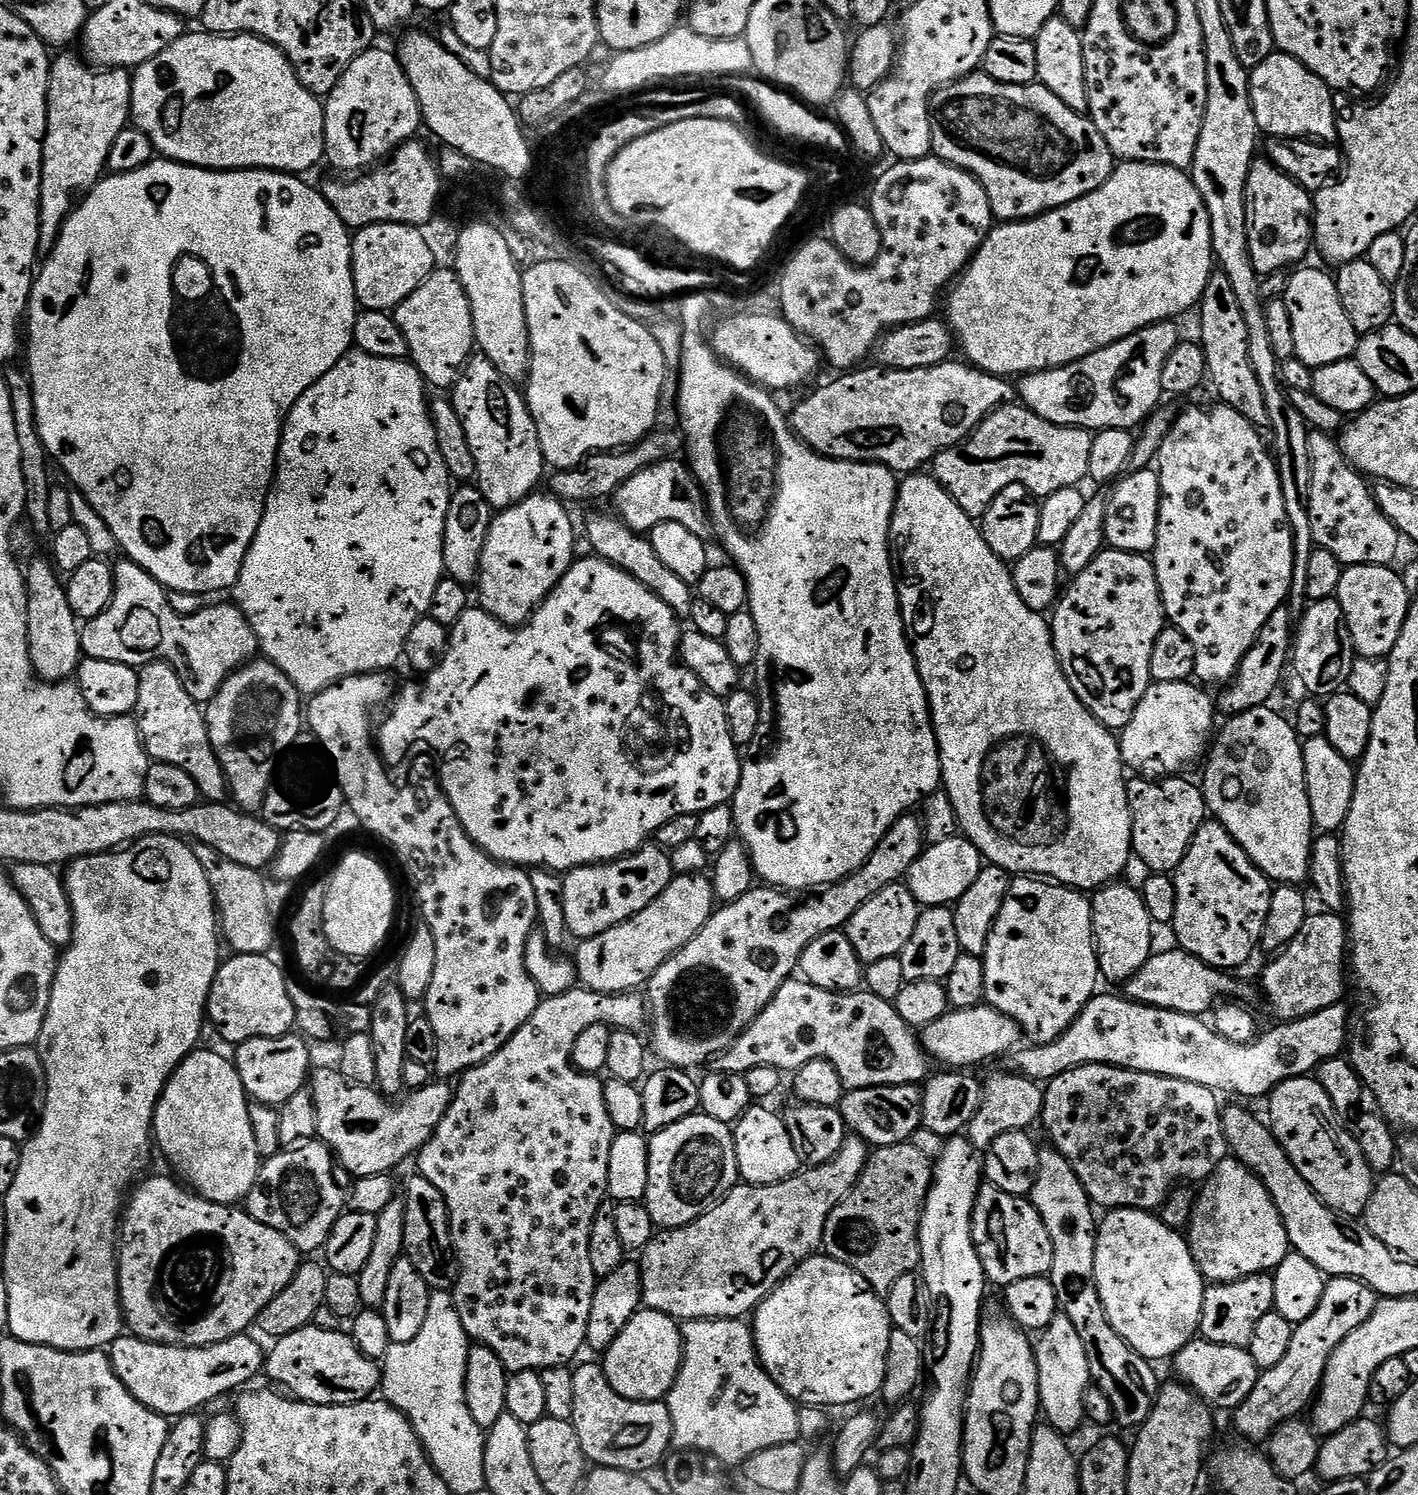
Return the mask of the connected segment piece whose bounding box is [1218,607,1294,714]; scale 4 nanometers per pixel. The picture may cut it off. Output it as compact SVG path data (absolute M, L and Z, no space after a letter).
M1287 607L1274 610L1270 622L1262 626L1260 635L1256 637L1254 646L1242 658L1240 668L1236 671L1236 676L1228 681L1224 692L1218 698L1218 708L1222 713L1235 714L1245 712L1251 708L1262 708L1269 703L1268 700L1276 692L1276 687L1280 684L1280 679L1284 676L1284 667L1290 664L1290 649L1294 644L1294 616L1288 613Z

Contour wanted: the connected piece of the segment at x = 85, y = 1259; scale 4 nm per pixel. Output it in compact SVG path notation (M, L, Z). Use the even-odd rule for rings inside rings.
M147 836L141 840L136 840L115 852L103 852L97 856L83 856L72 861L67 865L66 871L62 876L64 889L68 892L68 905L74 910L74 926L72 934L68 941L68 947L63 949L56 965L56 977L50 990L50 1006L48 1007L48 1017L42 1022L40 1036L36 1039L35 1049L40 1055L40 1062L44 1067L44 1110L40 1114L39 1121L36 1125L35 1132L28 1137L20 1153L18 1162L18 1174L14 1174L14 1186L10 1186L7 1196L3 1197L2 1207L6 1210L6 1250L2 1253L4 1260L4 1272L2 1279L6 1282L6 1294L8 1295L8 1326L7 1331L13 1337L27 1344L41 1344L57 1348L63 1352L95 1352L97 1350L107 1349L116 1341L117 1336L122 1332L122 1313L120 1310L120 1285L118 1283L118 1229L122 1219L122 1209L126 1203L126 1197L131 1193L134 1182L139 1181L141 1177L149 1171L148 1159L154 1156L154 1121L156 1119L156 1103L160 1100L160 1095L164 1093L164 1088L168 1084L168 1079L175 1072L176 1067L180 1065L197 1047L200 1040L200 1031L206 1028L206 1013L208 1010L208 995L212 989L212 983L216 977L216 971L222 963L220 956L220 944L222 948L222 936L218 931L218 917L216 915L216 899L210 890L210 878L206 878L206 870L198 858L194 858L191 847L183 839L174 836Z

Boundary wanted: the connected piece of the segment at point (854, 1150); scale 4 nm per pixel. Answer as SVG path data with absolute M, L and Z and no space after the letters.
M849 1135L845 1139L843 1146L840 1147L840 1152L830 1162L805 1167L803 1170L797 1172L796 1175L791 1176L786 1182L778 1182L770 1186L757 1186L756 1184L746 1184L743 1182L737 1183L736 1187L723 1200L718 1201L709 1212L702 1214L694 1222L690 1222L681 1228L673 1228L665 1231L661 1235L664 1236L661 1240L660 1237L653 1238L638 1256L640 1266L640 1295L643 1307L652 1308L656 1312L666 1314L671 1320L677 1322L685 1320L739 1320L747 1317L749 1314L755 1313L756 1307L778 1287L781 1280L785 1280L803 1260L807 1260L809 1256L813 1255L823 1245L826 1218L830 1218L834 1206L838 1206L838 1202L842 1202L846 1198L848 1191L856 1185L860 1177L860 1172L864 1169L864 1164L867 1162L869 1155L869 1145L865 1144L857 1136Z

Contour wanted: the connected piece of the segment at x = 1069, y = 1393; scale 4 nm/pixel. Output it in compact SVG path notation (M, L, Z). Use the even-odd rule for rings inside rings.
M1057 1314L1039 1333L1040 1341L1035 1341L1036 1365L1038 1366L1038 1390L1040 1391L1040 1411L1047 1427L1053 1428L1055 1432L1069 1434L1080 1428L1080 1423L1085 1423L1084 1395L1092 1384L1090 1374L1090 1362L1086 1358L1086 1346L1082 1346L1082 1340L1078 1338L1078 1332L1074 1330L1074 1322L1063 1314Z

